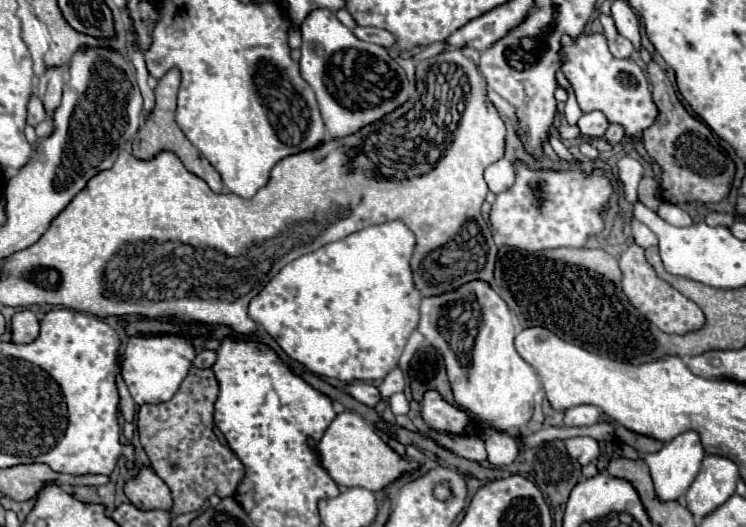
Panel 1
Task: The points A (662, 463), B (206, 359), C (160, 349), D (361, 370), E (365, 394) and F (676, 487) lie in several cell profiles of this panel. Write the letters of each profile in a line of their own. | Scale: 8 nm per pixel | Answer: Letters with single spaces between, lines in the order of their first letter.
A F
B
C
D
E

